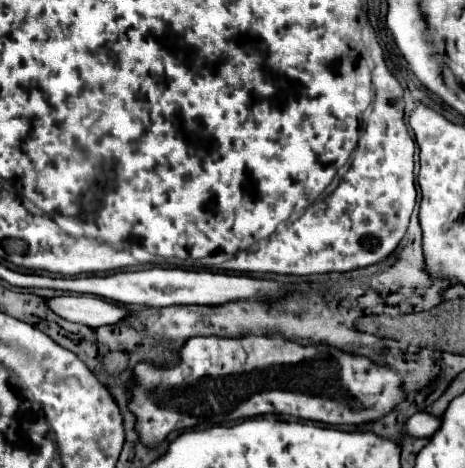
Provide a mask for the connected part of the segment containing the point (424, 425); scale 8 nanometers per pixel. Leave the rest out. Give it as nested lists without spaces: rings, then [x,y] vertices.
[[[416,413],[406,421],[402,431],[410,437],[430,437],[436,429],[438,429],[438,417],[432,417],[428,413]]]

